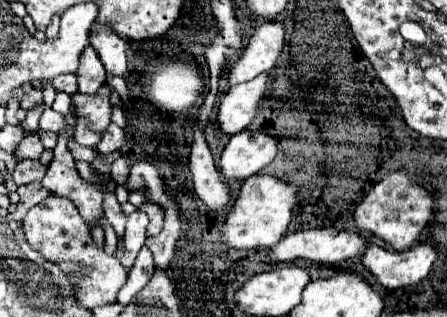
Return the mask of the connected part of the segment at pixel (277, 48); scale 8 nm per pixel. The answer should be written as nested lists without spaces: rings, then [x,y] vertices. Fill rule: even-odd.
[[[266,20],[256,34],[248,40],[244,54],[230,66],[228,84],[240,84],[256,78],[262,72],[270,72],[284,50],[284,24],[276,20]]]

